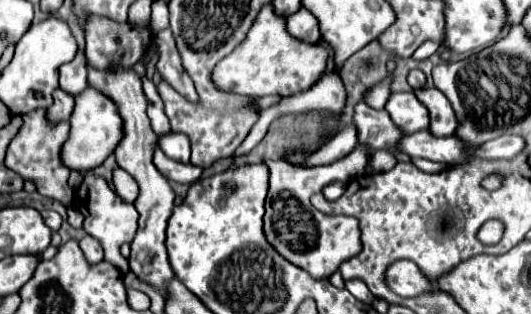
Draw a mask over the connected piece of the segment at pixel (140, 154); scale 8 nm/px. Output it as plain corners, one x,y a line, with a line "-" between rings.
88,67
88,85
96,87
102,95
110,97
118,105
118,115
122,117
122,141
114,149
116,163
122,167
126,173
134,177
134,181
140,187
138,199
134,201
134,207
140,213
138,219
138,231
130,243
130,271
134,271
142,281
150,283
154,289
160,293
166,291
166,283
174,277
174,271
168,263
166,247
164,247
164,231
166,231
166,221
172,215
174,207
174,191
168,183
166,177
160,175
160,171
152,163
152,149
156,135
150,127
150,119
146,115
146,95
142,93
142,83
140,77
132,69
112,69
112,71
96,71

